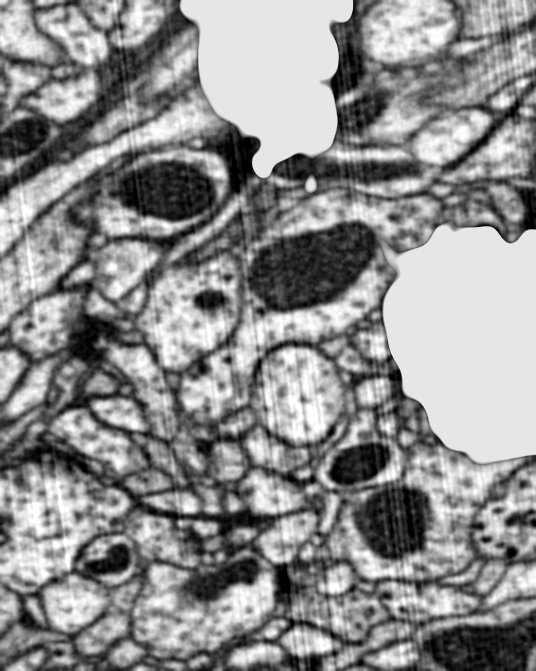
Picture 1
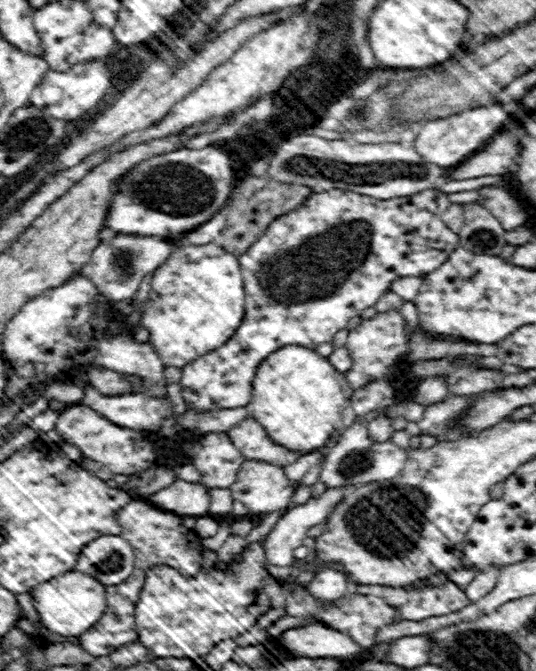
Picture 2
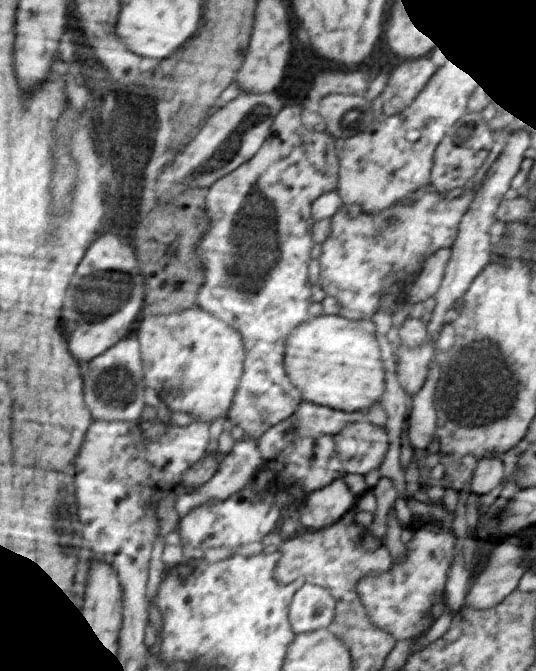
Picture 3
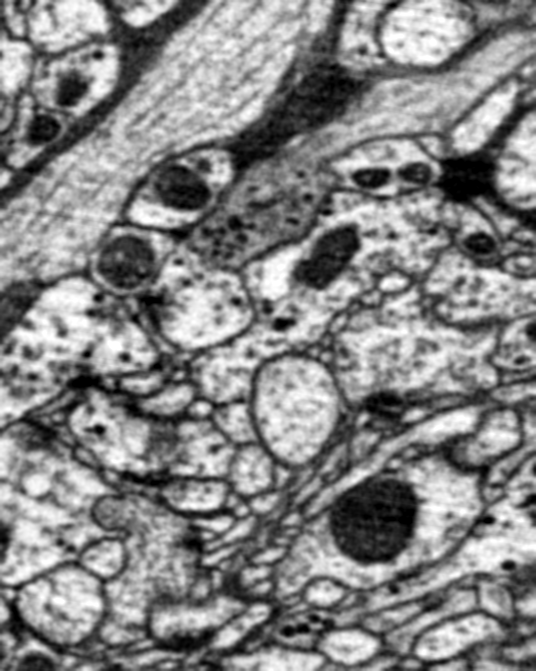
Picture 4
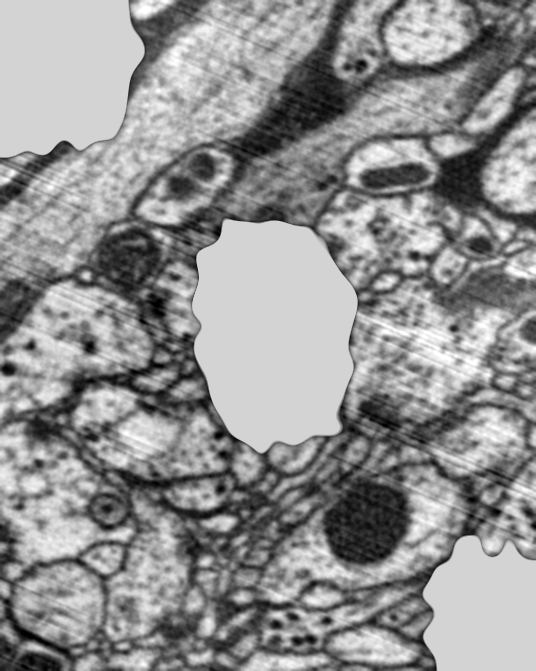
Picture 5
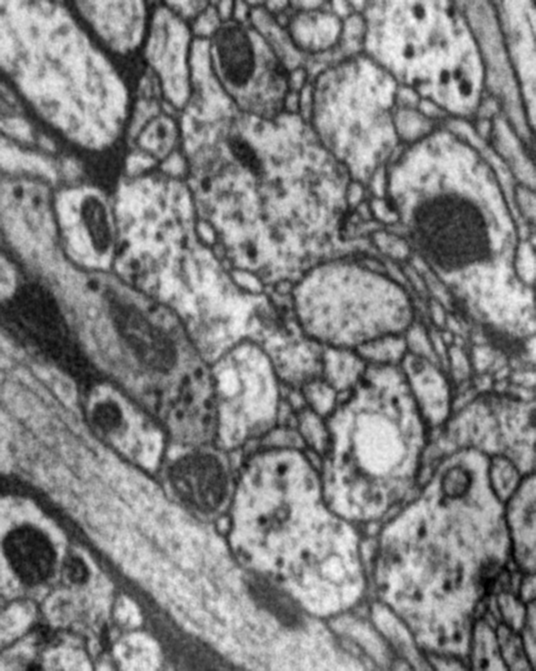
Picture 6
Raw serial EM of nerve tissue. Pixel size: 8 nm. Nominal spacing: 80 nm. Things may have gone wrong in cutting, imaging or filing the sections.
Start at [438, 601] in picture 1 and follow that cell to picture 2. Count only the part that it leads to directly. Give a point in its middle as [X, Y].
[414, 605]

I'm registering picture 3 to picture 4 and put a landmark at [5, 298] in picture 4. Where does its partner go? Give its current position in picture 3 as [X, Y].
[56, 495]

